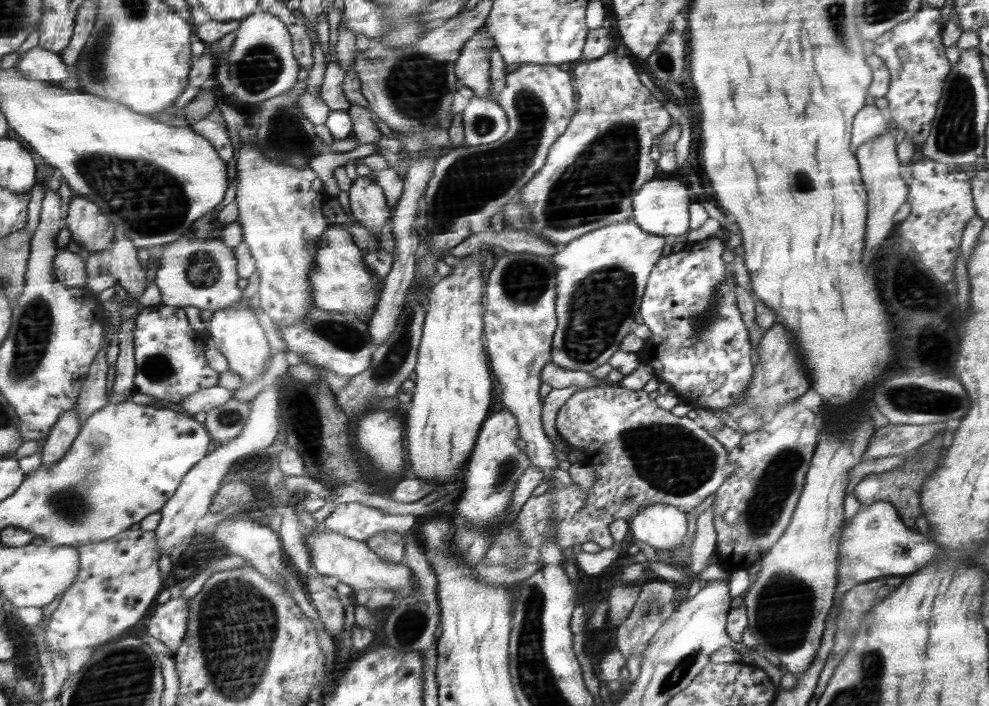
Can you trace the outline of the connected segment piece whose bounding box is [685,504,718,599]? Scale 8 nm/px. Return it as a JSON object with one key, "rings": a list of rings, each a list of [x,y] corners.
{"rings":[[[713,504],[709,508],[706,508],[698,519],[696,535],[694,536],[693,545],[691,546],[691,565],[688,569],[685,569],[690,579],[690,588],[687,598],[694,597],[700,591],[700,583],[697,580],[700,576],[700,572],[708,567],[708,557],[712,555],[717,548],[717,534],[714,528],[714,510],[716,505]]]}

